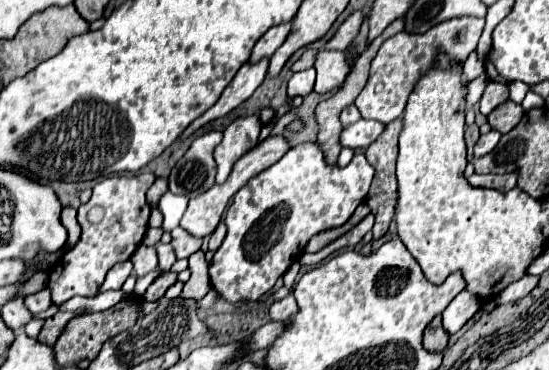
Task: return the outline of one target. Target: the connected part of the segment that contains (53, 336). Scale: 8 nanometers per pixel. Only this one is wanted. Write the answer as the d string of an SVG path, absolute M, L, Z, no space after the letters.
M57 312L55 316L47 318L47 320L45 320L45 326L43 326L41 334L39 334L39 340L53 346L55 340L57 340L57 336L59 336L59 332L63 330L63 326L65 326L73 316L77 316L77 314L71 314L71 312Z

